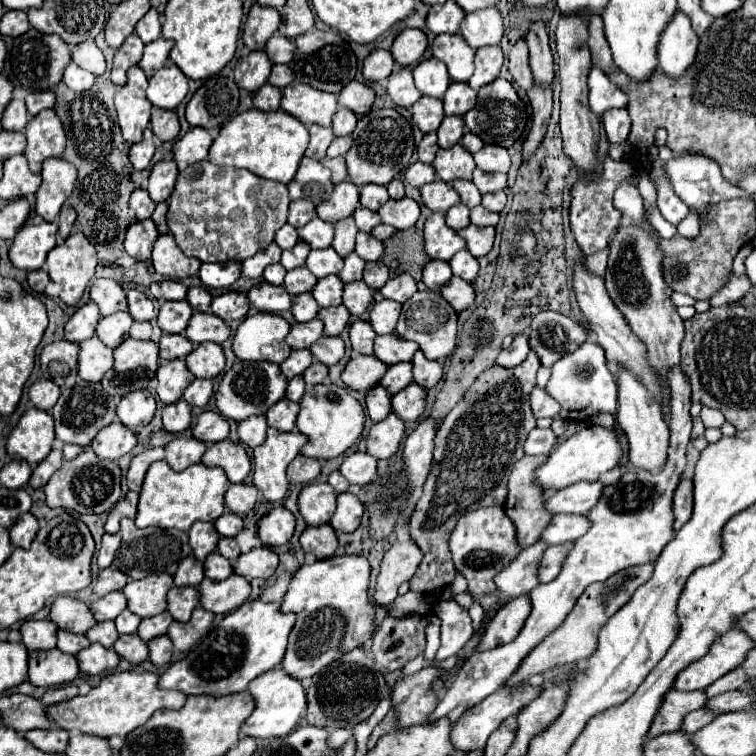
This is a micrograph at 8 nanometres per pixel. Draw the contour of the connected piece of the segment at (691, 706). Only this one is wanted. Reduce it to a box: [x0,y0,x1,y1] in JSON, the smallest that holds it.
[649,690,707,738]

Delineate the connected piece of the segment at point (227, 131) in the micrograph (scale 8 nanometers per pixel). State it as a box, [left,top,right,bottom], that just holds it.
[209,108,307,184]

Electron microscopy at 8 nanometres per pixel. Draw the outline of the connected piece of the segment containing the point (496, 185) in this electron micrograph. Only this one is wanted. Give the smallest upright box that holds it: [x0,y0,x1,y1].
[473,170,507,194]

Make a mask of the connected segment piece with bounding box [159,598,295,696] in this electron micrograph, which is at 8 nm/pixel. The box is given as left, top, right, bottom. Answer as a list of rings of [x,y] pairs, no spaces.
[[[261,598],[245,602],[235,612],[227,614],[219,622],[219,626],[215,630],[211,630],[183,660],[171,664],[171,668],[167,672],[163,672],[159,686],[167,688],[167,690],[181,690],[187,696],[191,696],[191,694],[225,696],[225,694],[243,692],[243,690],[247,690],[251,680],[255,680],[257,676],[261,676],[281,664],[281,660],[285,658],[285,650],[287,650],[287,638],[289,638],[289,632],[293,630],[293,626],[295,626],[295,614],[281,612],[279,602],[263,602]]]

